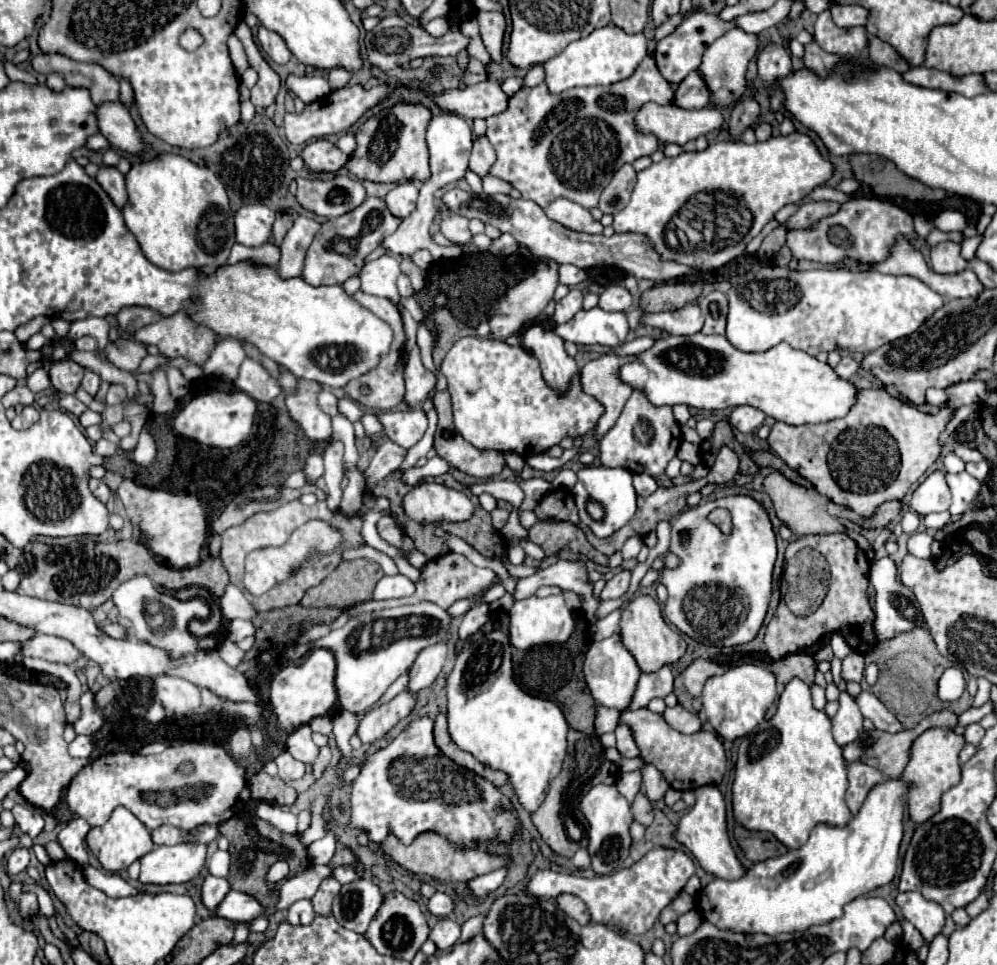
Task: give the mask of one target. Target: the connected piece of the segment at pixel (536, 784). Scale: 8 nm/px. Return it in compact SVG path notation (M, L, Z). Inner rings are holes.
M504 631L484 633L464 645L448 677L446 691L452 741L478 761L508 773L520 803L534 813L566 757L568 723L558 703L534 697L516 683L510 639Z

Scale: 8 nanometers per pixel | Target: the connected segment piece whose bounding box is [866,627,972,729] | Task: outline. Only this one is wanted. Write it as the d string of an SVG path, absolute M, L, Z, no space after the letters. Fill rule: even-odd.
M914 627L914 631L906 631L902 635L896 635L894 639L886 639L886 641L880 641L870 653L866 653L866 659L876 663L878 669L880 669L880 675L878 675L878 681L874 685L874 689L870 687L870 691L874 691L874 695L886 705L886 709L890 713L894 713L894 717L906 727L906 729L912 729L916 727L926 715L934 713L934 711L940 711L940 709L950 709L954 713L964 713L966 709L972 707L972 697L968 693L964 693L958 701L942 701L938 699L938 679L942 677L942 673L952 667L952 663L946 663L946 659L942 659L942 655L938 655L938 649L934 647L934 639L930 635L930 631L926 631L926 627Z

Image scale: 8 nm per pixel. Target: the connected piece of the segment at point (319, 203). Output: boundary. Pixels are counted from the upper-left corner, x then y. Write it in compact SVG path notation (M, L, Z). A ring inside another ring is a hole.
M334 177L328 181L312 181L296 179L298 193L296 199L304 209L320 217L340 217L352 209L356 209L366 199L366 189L360 181L352 181L348 177Z

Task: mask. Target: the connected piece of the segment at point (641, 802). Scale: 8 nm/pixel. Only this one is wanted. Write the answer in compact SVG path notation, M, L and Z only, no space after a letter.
M638 793L634 803L632 803L632 815L638 823L642 823L644 827L648 827L654 821L654 813L652 813L652 803L646 799L646 795Z

